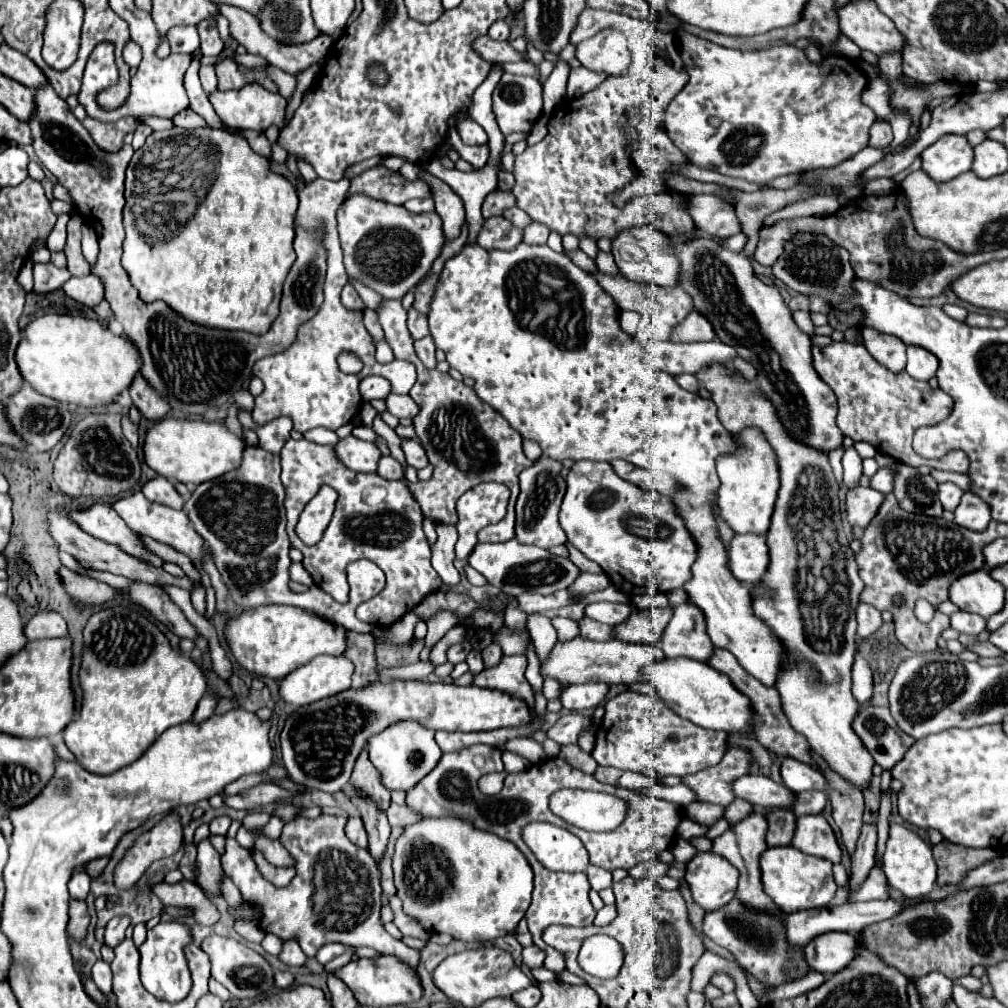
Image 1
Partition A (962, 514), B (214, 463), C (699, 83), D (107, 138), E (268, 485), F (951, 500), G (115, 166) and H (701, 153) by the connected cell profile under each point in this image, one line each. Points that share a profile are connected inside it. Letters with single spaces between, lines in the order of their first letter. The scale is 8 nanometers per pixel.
A
B
C H
D
E
F
G

